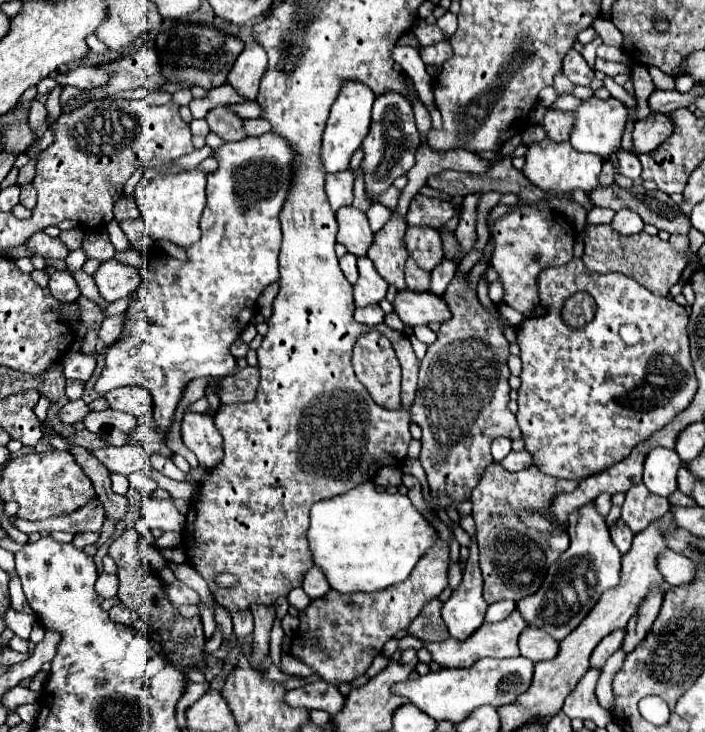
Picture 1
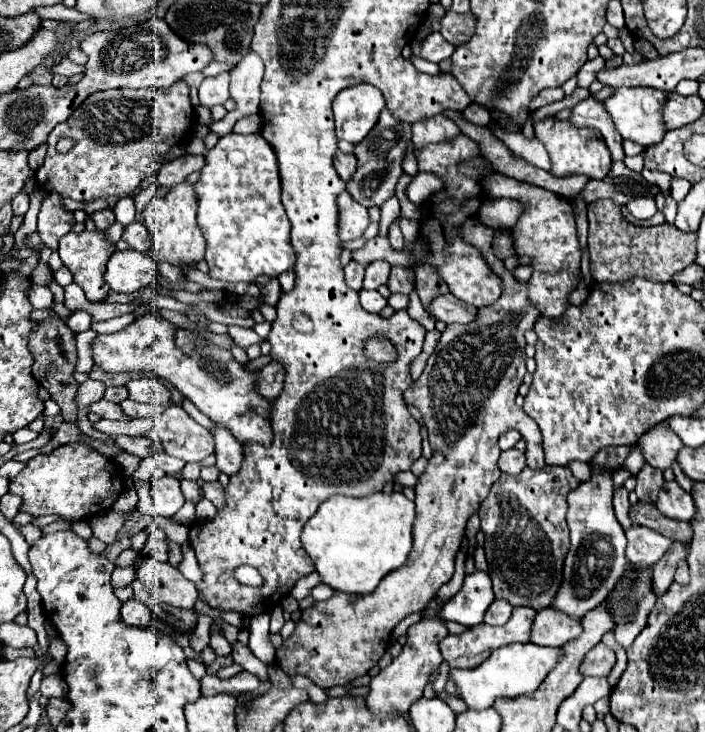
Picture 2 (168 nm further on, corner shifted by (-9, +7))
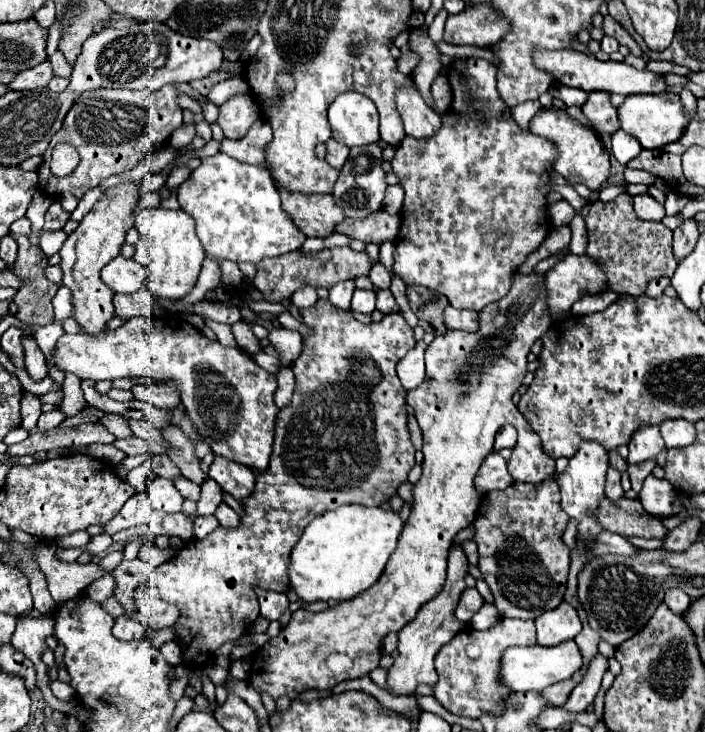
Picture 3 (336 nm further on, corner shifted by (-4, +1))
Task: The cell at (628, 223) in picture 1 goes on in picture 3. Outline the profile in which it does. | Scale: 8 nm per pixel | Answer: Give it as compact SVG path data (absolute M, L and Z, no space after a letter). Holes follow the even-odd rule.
M650 194L634 196L634 212L642 220L662 220L664 218L664 206L658 204Z

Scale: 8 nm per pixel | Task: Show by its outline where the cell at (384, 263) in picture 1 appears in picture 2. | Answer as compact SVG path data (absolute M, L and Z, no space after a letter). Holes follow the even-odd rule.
M393 266L391 268L391 276L389 276L389 282L387 282L387 288L391 294L409 294L413 290L413 272L407 270L405 266Z

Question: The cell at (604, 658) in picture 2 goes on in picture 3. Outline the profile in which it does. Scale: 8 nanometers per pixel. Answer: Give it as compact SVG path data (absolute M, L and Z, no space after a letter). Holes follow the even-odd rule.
M578 670L576 674L572 674L570 678L556 682L552 686L548 686L548 690L544 690L544 698L548 698L548 702L552 702L552 706L562 706L566 702L566 698L570 696L570 690L582 682L584 670Z

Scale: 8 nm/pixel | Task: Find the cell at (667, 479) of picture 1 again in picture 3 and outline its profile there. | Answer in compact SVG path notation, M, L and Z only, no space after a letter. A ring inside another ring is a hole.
M642 426L628 444L628 464L640 464L644 460L656 458L662 450L666 450L666 444L662 440L658 426Z

